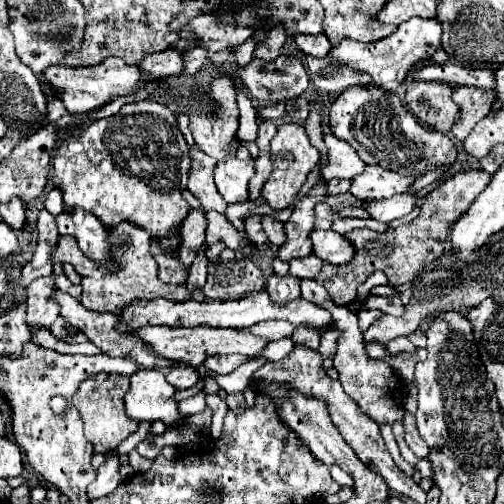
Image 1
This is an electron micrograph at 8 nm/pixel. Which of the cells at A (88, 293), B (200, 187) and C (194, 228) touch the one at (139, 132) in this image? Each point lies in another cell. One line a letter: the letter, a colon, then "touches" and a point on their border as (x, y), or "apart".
A: touches (134, 227)
B: touches (190, 167)
C: touches (181, 235)

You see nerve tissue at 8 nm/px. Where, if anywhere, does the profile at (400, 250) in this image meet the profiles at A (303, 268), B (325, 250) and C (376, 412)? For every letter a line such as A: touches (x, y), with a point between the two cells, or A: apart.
A: touches (318, 272)
B: touches (350, 260)
C: touches (337, 303)

